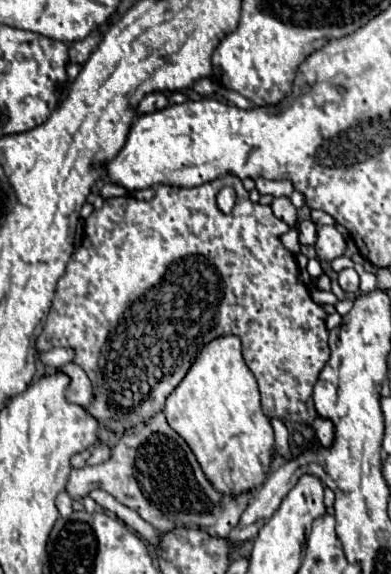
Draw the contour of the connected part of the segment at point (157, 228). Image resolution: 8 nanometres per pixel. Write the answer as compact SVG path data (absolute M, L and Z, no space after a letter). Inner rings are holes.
M225 175L223 179L215 179L211 183L203 183L199 187L191 187L191 189L175 189L175 187L159 185L155 191L155 197L151 201L139 201L131 195L107 199L99 211L93 211L85 219L83 243L71 255L67 271L57 283L57 295L53 299L51 311L47 315L43 333L37 339L37 349L45 351L45 349L65 347L65 345L73 347L77 351L75 363L87 371L87 375L93 383L93 391L95 391L95 403L91 403L91 407L87 411L91 411L91 415L95 415L101 425L109 427L113 431L125 431L125 429L141 423L143 419L149 419L151 415L155 415L157 411L161 411L165 407L167 395L179 385L179 381L187 373L187 367L191 365L193 357L197 355L199 347L203 347L203 343L207 343L219 335L233 333L233 335L241 337L243 359L249 365L249 369L253 371L253 375L257 377L259 391L261 391L261 405L263 405L265 415L295 421L295 423L311 423L317 417L315 407L313 407L313 397L311 397L313 387L317 383L319 371L325 367L325 363L329 359L329 347L327 347L329 333L325 329L327 313L323 311L321 305L315 305L315 301L309 297L307 287L297 283L297 273L299 273L297 261L295 261L293 253L287 251L281 243L281 235L287 231L289 231L289 225L281 219L275 219L269 205L259 205L259 203L249 201L249 193L245 191L241 179L235 179L235 175ZM225 185L233 187L237 191L237 203L229 215L221 213L215 203L215 195Z

